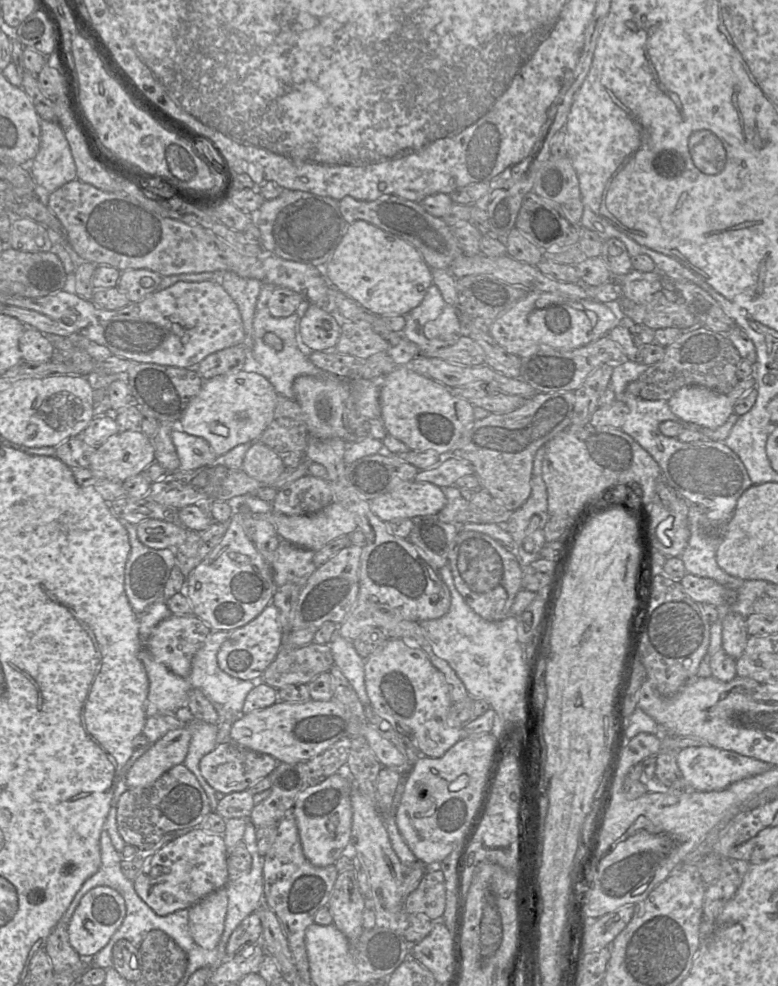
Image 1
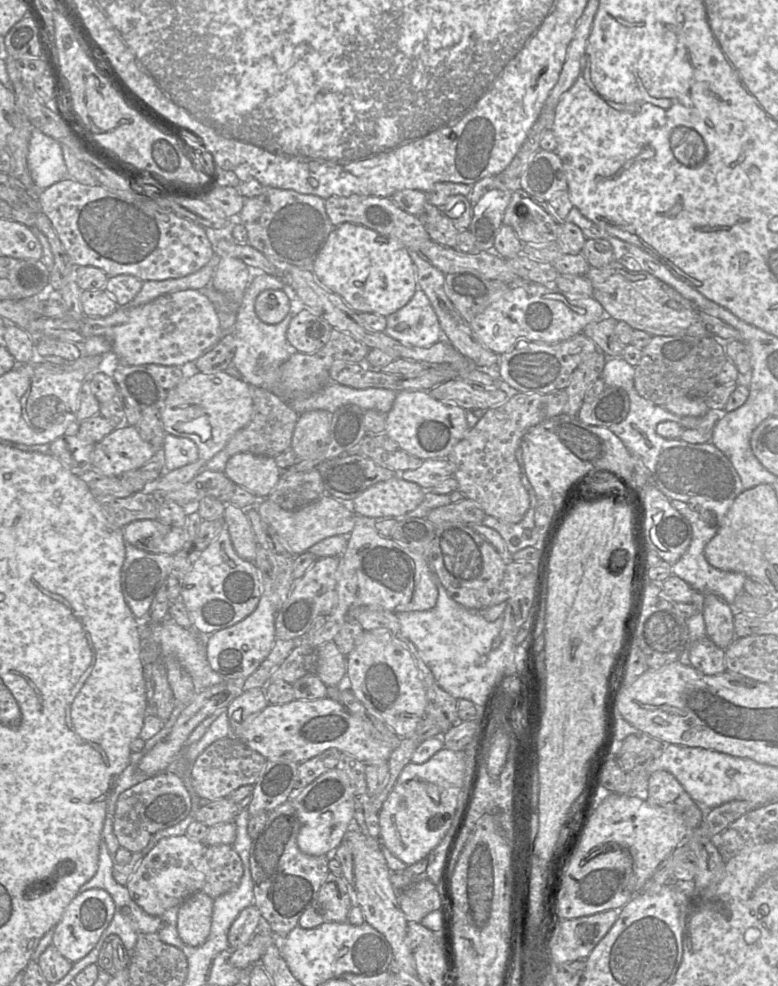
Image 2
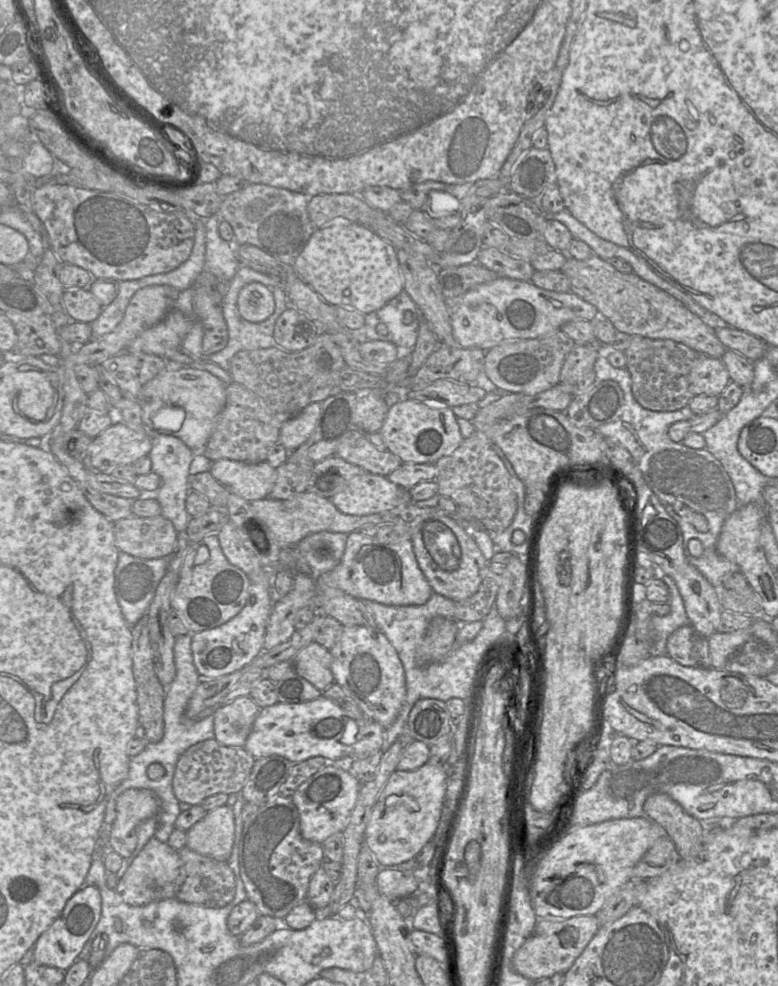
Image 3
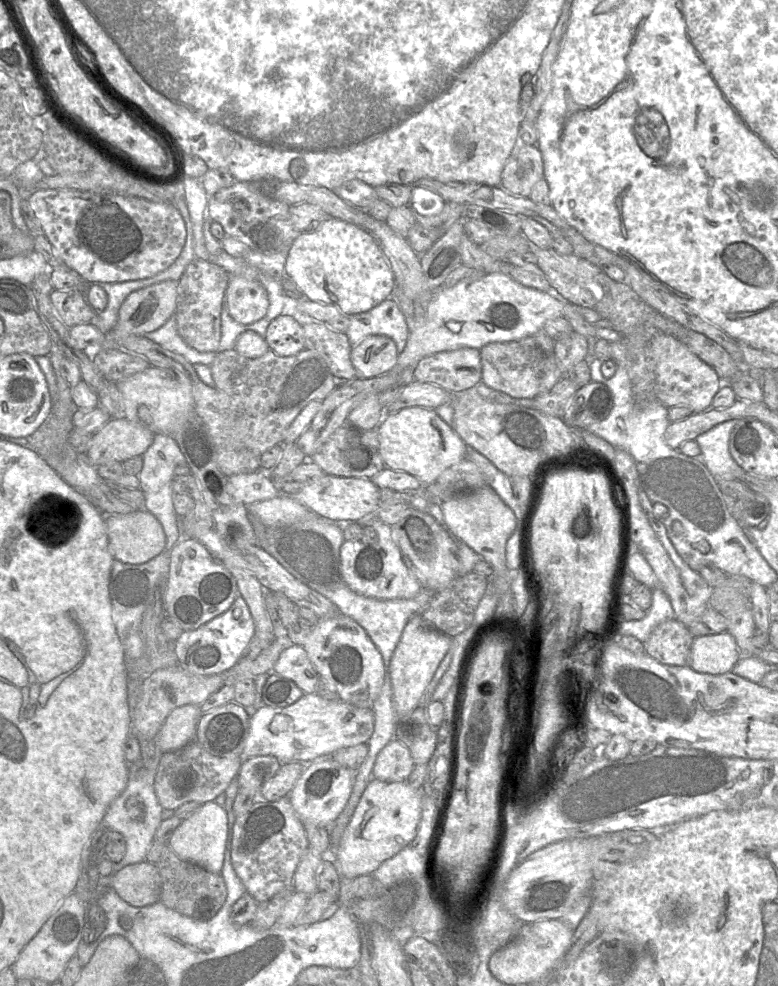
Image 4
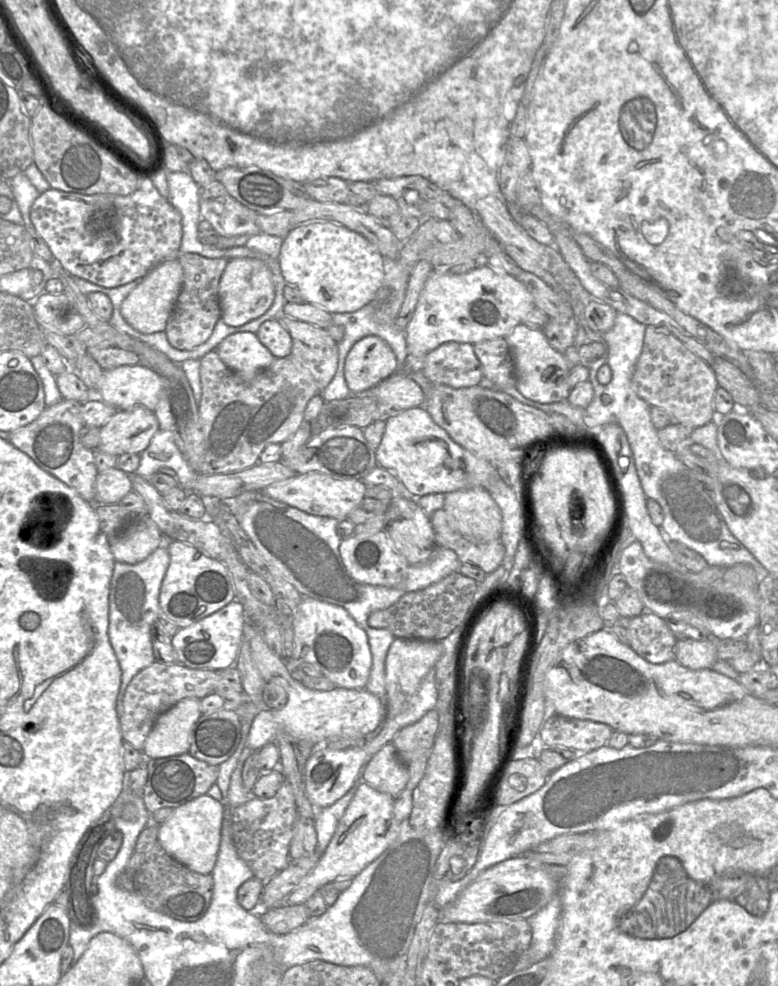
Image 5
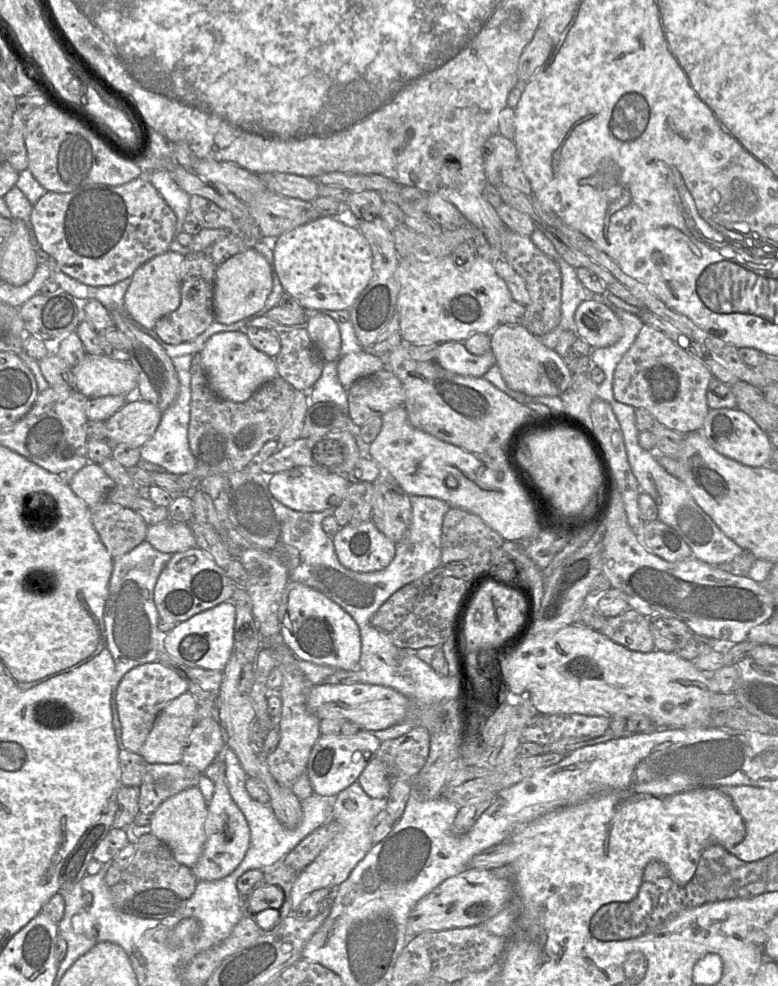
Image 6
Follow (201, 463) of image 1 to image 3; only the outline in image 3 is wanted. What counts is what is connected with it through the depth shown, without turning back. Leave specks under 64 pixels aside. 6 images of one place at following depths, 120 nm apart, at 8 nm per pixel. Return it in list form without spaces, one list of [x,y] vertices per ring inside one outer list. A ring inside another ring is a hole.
[[[157,434],[152,435],[152,449],[149,458],[152,462],[152,472],[161,478],[161,485],[155,491],[156,499],[161,505],[162,515],[169,519],[178,533],[186,530],[190,515],[186,510],[186,498],[191,491],[188,479],[190,476],[189,469],[191,462],[195,456],[195,452],[191,450],[181,439],[168,435]]]

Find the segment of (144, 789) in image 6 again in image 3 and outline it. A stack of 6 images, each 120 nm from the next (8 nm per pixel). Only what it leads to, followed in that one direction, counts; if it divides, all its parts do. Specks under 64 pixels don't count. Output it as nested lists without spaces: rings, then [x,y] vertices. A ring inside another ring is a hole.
[[[207,739],[188,748],[179,758],[172,787],[176,799],[182,804],[201,804],[215,794],[234,794],[242,791],[252,771],[255,758],[245,747],[230,747],[216,739]]]

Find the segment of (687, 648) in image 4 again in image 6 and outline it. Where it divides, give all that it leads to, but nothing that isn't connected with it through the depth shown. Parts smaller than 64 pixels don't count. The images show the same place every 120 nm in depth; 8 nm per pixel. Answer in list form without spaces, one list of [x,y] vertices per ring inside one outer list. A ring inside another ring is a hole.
[[[633,609],[606,618],[605,625],[599,632],[631,651],[649,653],[655,650],[650,620]]]

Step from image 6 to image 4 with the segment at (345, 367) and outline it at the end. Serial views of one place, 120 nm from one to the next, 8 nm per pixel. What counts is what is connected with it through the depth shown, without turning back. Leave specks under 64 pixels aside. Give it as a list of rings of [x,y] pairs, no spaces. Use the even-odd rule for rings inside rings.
[[[371,335],[352,348],[350,359],[356,378],[367,379],[392,370],[396,365],[398,355],[397,346],[391,338]]]

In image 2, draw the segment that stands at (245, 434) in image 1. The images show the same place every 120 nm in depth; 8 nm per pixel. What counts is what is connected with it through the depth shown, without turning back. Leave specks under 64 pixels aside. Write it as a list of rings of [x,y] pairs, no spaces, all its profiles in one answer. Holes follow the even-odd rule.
[[[198,372],[171,389],[166,397],[160,418],[168,434],[188,438],[198,447],[198,459],[173,471],[166,471],[149,483],[154,492],[176,490],[205,469],[207,462],[222,451],[234,434],[251,420],[253,400],[251,386],[241,378],[226,372],[205,374]]]

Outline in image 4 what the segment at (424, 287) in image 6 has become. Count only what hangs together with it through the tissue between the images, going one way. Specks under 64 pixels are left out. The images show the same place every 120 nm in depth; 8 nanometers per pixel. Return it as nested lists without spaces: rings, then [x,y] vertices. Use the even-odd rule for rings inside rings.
[[[484,273],[458,282],[453,287],[434,291],[425,311],[425,322],[409,332],[404,350],[399,353],[393,372],[413,368],[422,358],[462,347],[480,350],[493,342],[508,342],[533,336],[545,323],[562,317],[565,303],[555,294],[523,286],[506,273]]]

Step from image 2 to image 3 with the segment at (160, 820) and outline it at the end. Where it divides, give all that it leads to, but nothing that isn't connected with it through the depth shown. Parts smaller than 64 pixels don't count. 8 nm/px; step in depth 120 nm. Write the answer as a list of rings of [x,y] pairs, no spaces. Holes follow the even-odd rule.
[[[125,790],[117,799],[116,817],[109,828],[109,850],[115,851],[124,859],[131,856],[138,842],[137,827],[157,814],[159,809],[160,799],[152,790]]]

